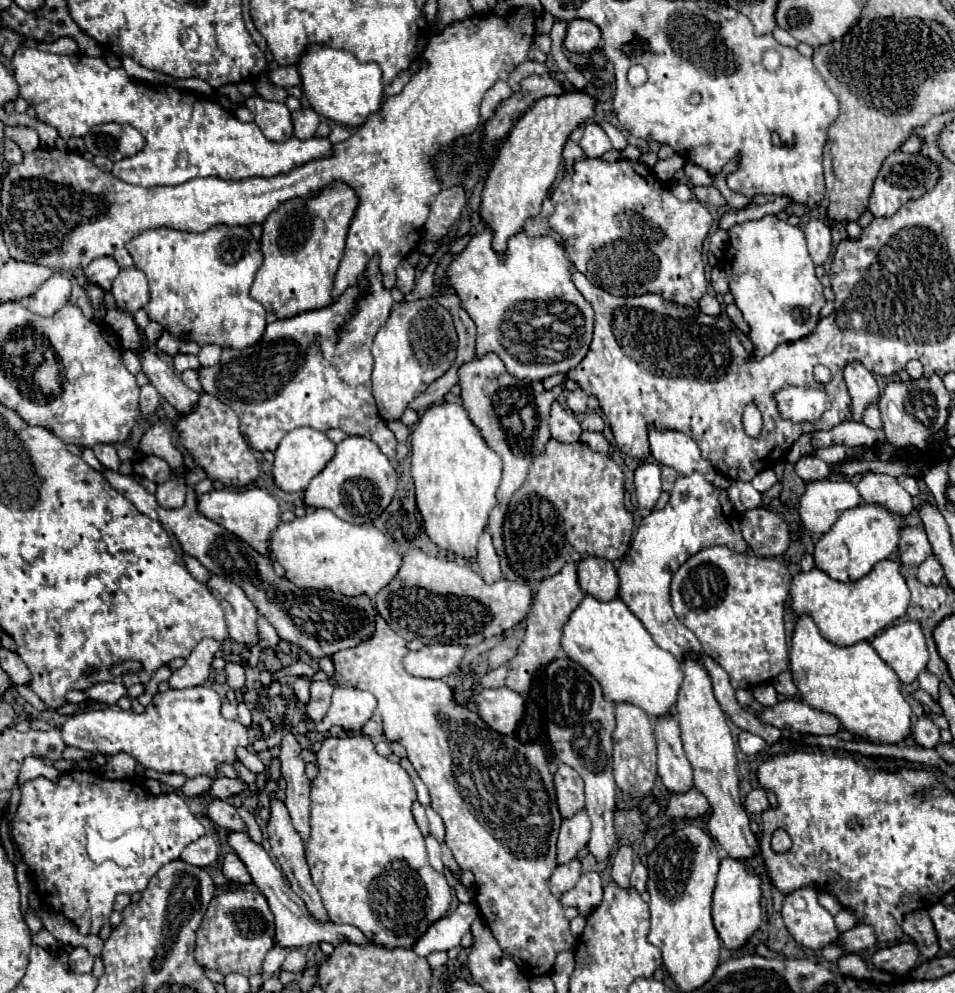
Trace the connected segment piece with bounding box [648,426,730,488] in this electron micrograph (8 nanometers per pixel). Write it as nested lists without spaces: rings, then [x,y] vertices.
[[[648,428],[650,454],[656,462],[664,466],[672,466],[678,474],[688,476],[692,472],[702,472],[708,482],[714,482],[720,488],[728,488],[728,478],[716,474],[712,464],[700,456],[698,444],[684,432],[678,430],[656,430]]]

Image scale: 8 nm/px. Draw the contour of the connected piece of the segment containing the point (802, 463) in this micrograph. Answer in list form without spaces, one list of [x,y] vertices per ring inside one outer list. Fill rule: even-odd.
[[[802,456],[798,462],[796,462],[796,474],[804,480],[804,482],[814,482],[814,480],[822,480],[822,478],[828,478],[830,474],[830,466],[816,458],[816,456]]]

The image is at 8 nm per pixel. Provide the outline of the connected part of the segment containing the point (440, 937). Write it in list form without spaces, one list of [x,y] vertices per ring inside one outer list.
[[[458,904],[450,916],[436,920],[412,946],[418,956],[428,956],[436,950],[450,950],[460,944],[460,938],[468,932],[478,910],[472,904]]]

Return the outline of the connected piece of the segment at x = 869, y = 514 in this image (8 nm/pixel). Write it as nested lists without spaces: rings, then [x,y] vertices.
[[[864,504],[844,512],[836,524],[816,542],[814,562],[816,568],[826,572],[838,582],[856,582],[870,572],[870,568],[894,554],[900,540],[900,520],[886,508],[876,504]]]

